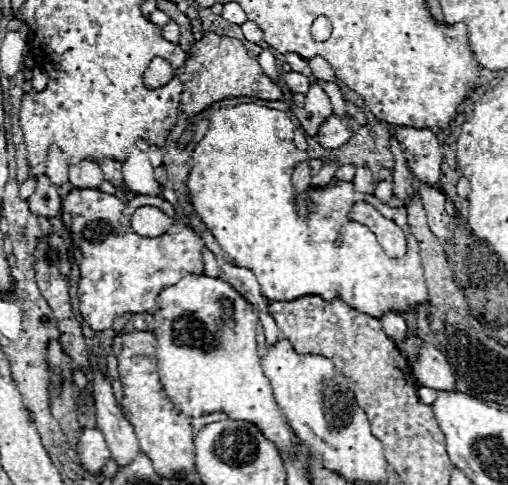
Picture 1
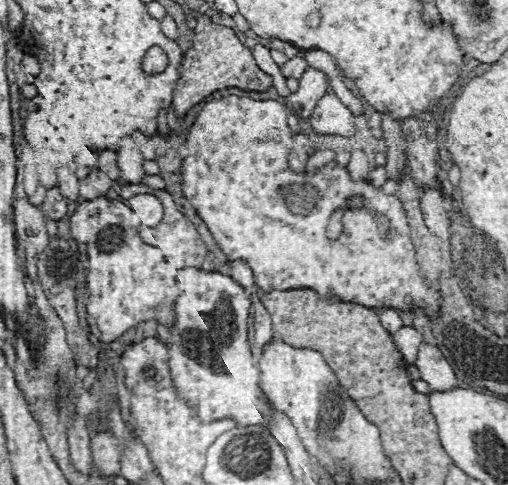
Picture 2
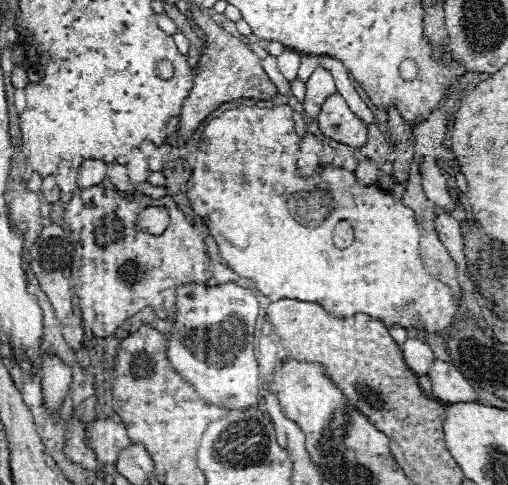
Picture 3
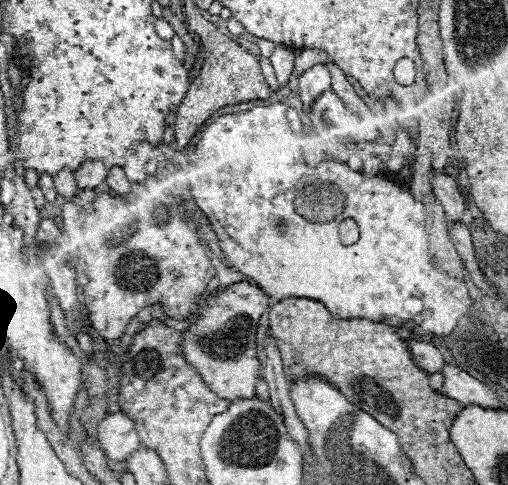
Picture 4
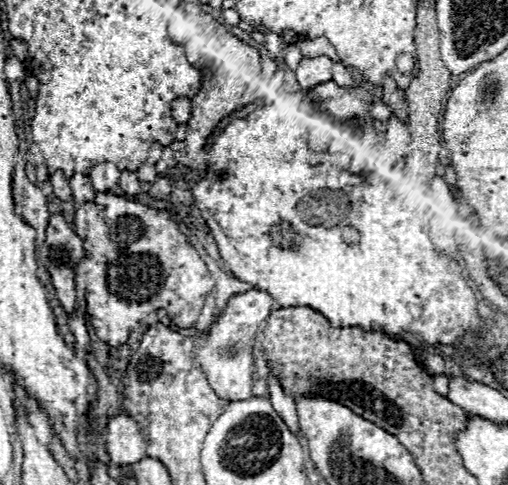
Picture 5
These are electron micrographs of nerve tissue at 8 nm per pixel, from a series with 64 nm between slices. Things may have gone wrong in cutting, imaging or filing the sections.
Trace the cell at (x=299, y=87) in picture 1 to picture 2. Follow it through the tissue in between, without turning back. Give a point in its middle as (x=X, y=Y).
(x=295, y=68)

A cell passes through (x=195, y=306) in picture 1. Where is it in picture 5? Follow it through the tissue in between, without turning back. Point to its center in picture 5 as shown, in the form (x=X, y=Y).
(x=225, y=354)

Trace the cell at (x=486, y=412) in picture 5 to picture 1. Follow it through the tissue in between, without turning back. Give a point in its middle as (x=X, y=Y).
(x=432, y=371)

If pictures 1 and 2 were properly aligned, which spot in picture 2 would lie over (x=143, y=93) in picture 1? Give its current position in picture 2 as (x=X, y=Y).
(x=136, y=83)

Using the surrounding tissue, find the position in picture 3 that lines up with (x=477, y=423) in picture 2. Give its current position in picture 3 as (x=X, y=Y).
(x=484, y=433)

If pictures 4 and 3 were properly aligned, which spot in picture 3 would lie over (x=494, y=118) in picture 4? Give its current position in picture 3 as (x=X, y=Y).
(x=489, y=120)

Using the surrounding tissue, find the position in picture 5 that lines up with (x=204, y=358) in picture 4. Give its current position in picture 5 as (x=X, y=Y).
(x=204, y=364)

